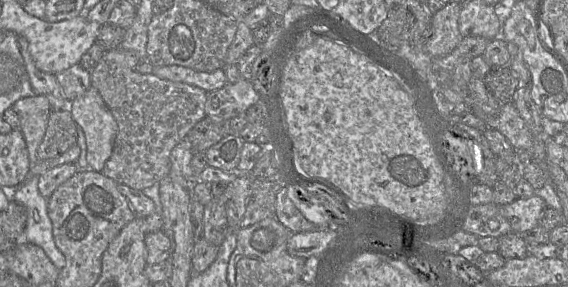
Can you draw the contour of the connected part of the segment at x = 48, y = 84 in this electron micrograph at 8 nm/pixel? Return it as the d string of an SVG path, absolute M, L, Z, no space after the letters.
M18 36L18 44L24 59L30 84L36 95L44 95L50 103L52 111L70 111L70 102L62 91L56 76L51 73L37 69L28 50L28 42L25 38Z

